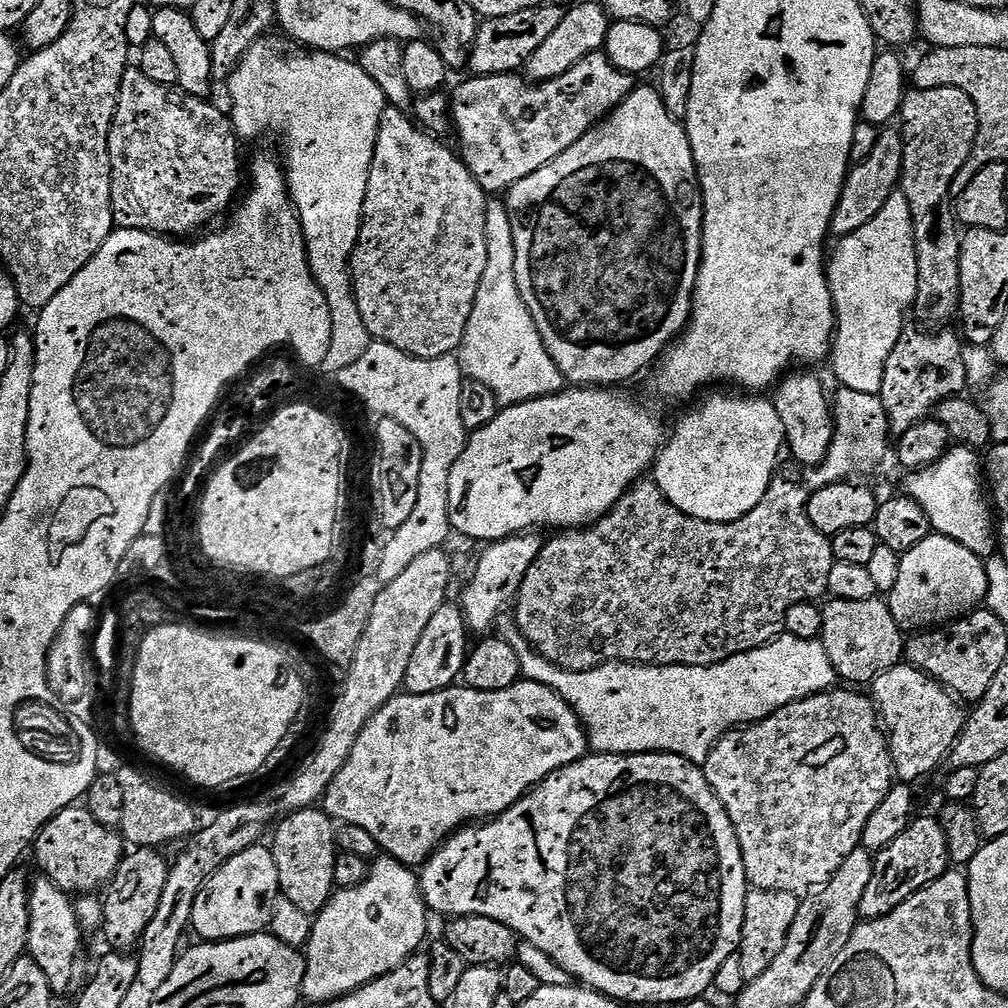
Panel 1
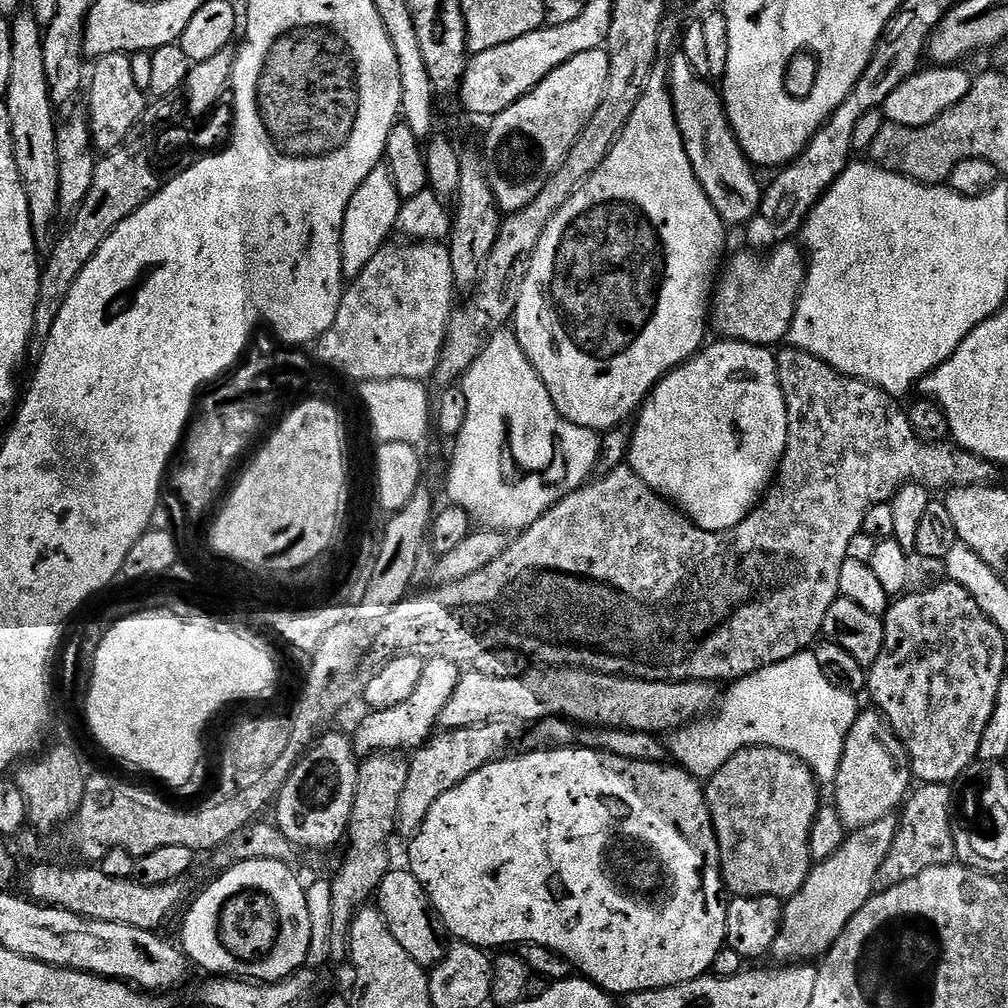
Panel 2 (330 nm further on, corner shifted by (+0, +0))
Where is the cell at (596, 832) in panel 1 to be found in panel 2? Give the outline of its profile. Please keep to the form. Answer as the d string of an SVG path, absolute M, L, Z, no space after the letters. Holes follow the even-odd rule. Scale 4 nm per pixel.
M569 746L566 748L545 747L543 750L528 751L532 752L524 752L521 756L508 754L499 760L493 760L492 763L482 766L482 770L470 774L470 778L466 778L458 786L454 786L454 790L446 790L446 794L442 794L442 798L438 798L438 802L434 802L434 806L430 806L430 814L426 814L426 818L420 823L420 827L415 829L413 836L416 837L413 838L412 845L408 848L406 867L409 872L414 874L414 878L418 878L418 882L422 882L422 886L434 906L441 925L446 929L447 935L449 932L450 935L456 936L452 938L455 938L457 941L472 944L475 948L485 950L493 950L492 948L500 950L505 946L519 946L522 944L546 946L550 950L554 950L558 954L565 956L579 975L588 977L595 984L602 986L606 991L613 994L619 994L619 992L621 994L645 992L646 990L654 990L655 988L678 986L682 982L697 980L700 976L705 975L711 969L714 958L718 958L718 954L726 946L726 910L728 909L728 905L726 903L724 879L720 876L720 851L718 850L718 842L716 841L716 831L712 825L712 816L708 812L708 798L701 781L691 776L689 772L684 771L679 766L668 768L669 765L667 763L651 764L650 762L634 762L626 758L618 758L614 754L610 754L607 750L597 750L583 746Z

